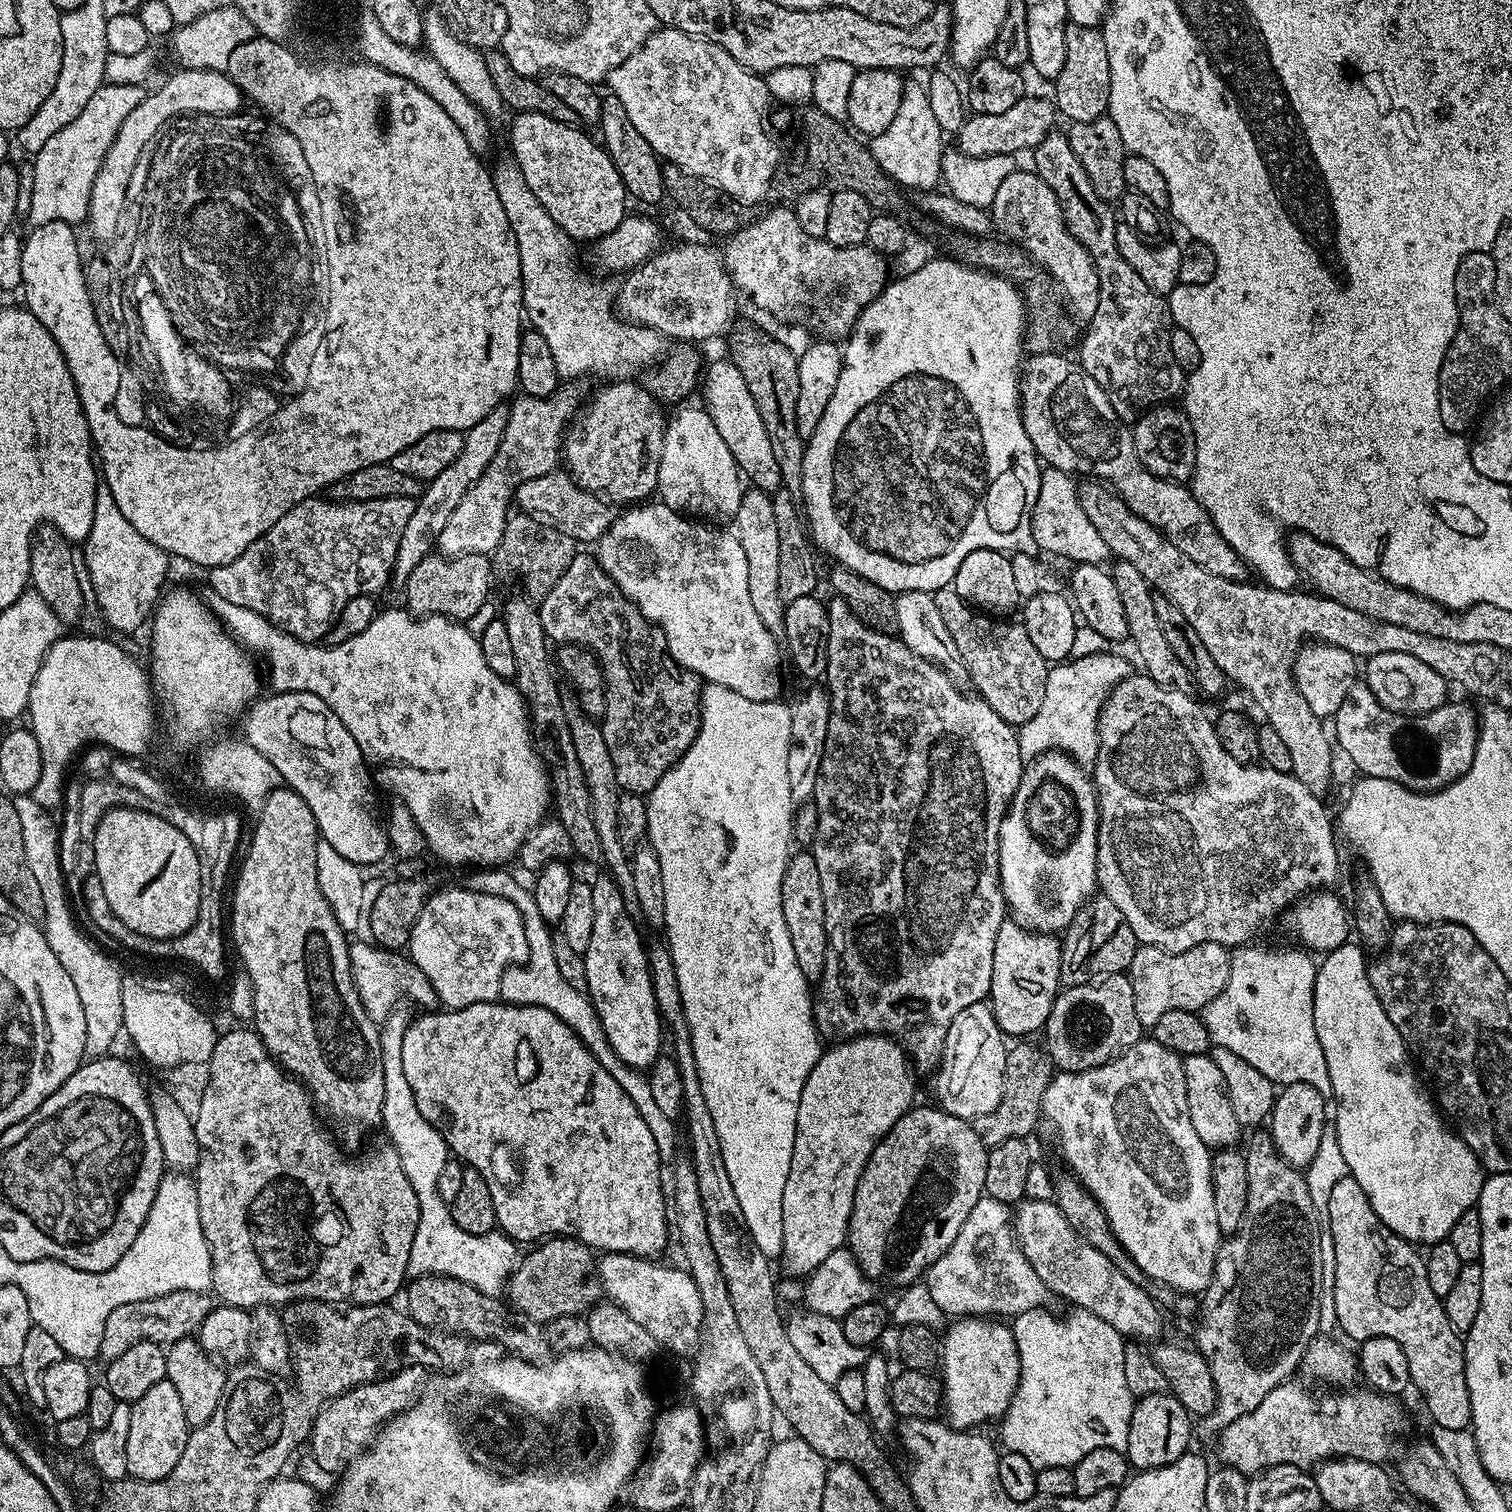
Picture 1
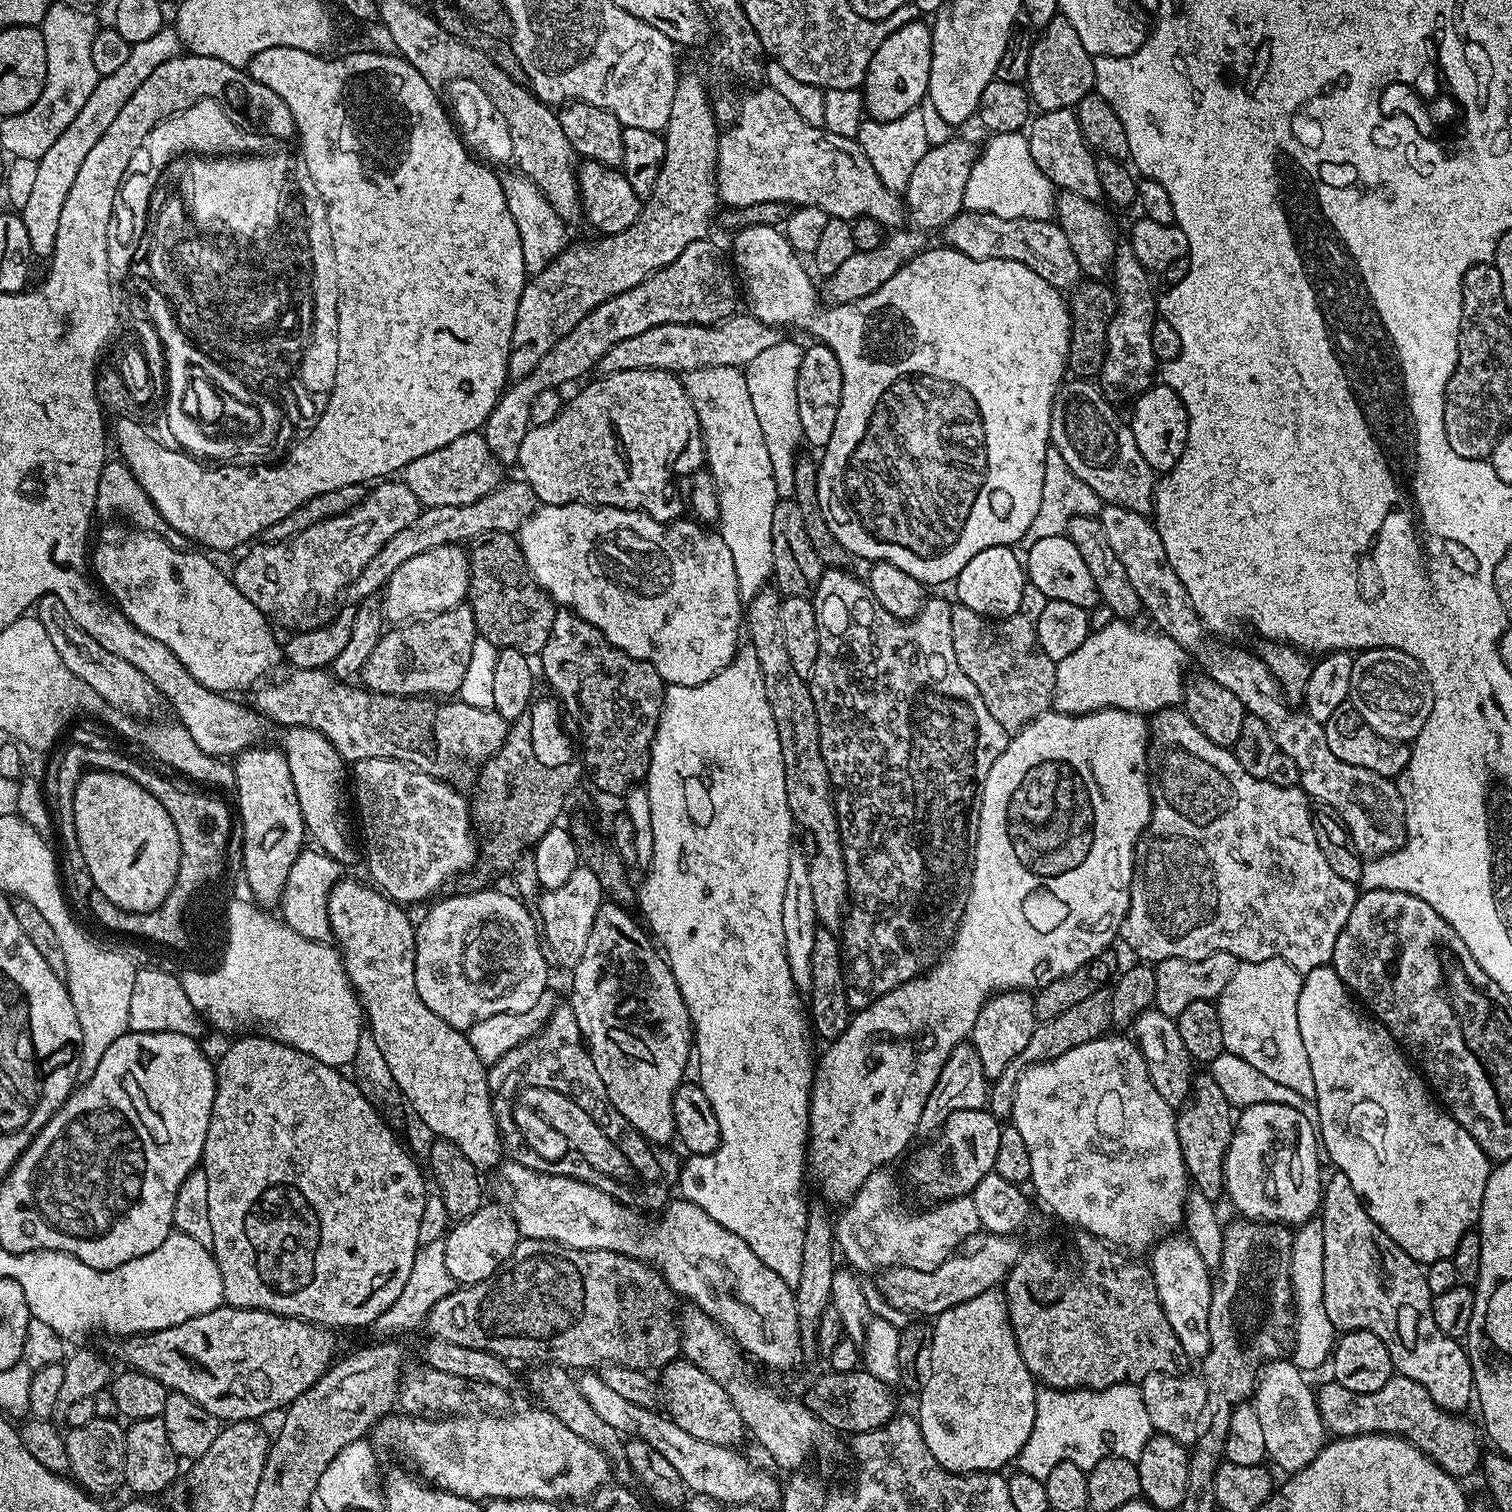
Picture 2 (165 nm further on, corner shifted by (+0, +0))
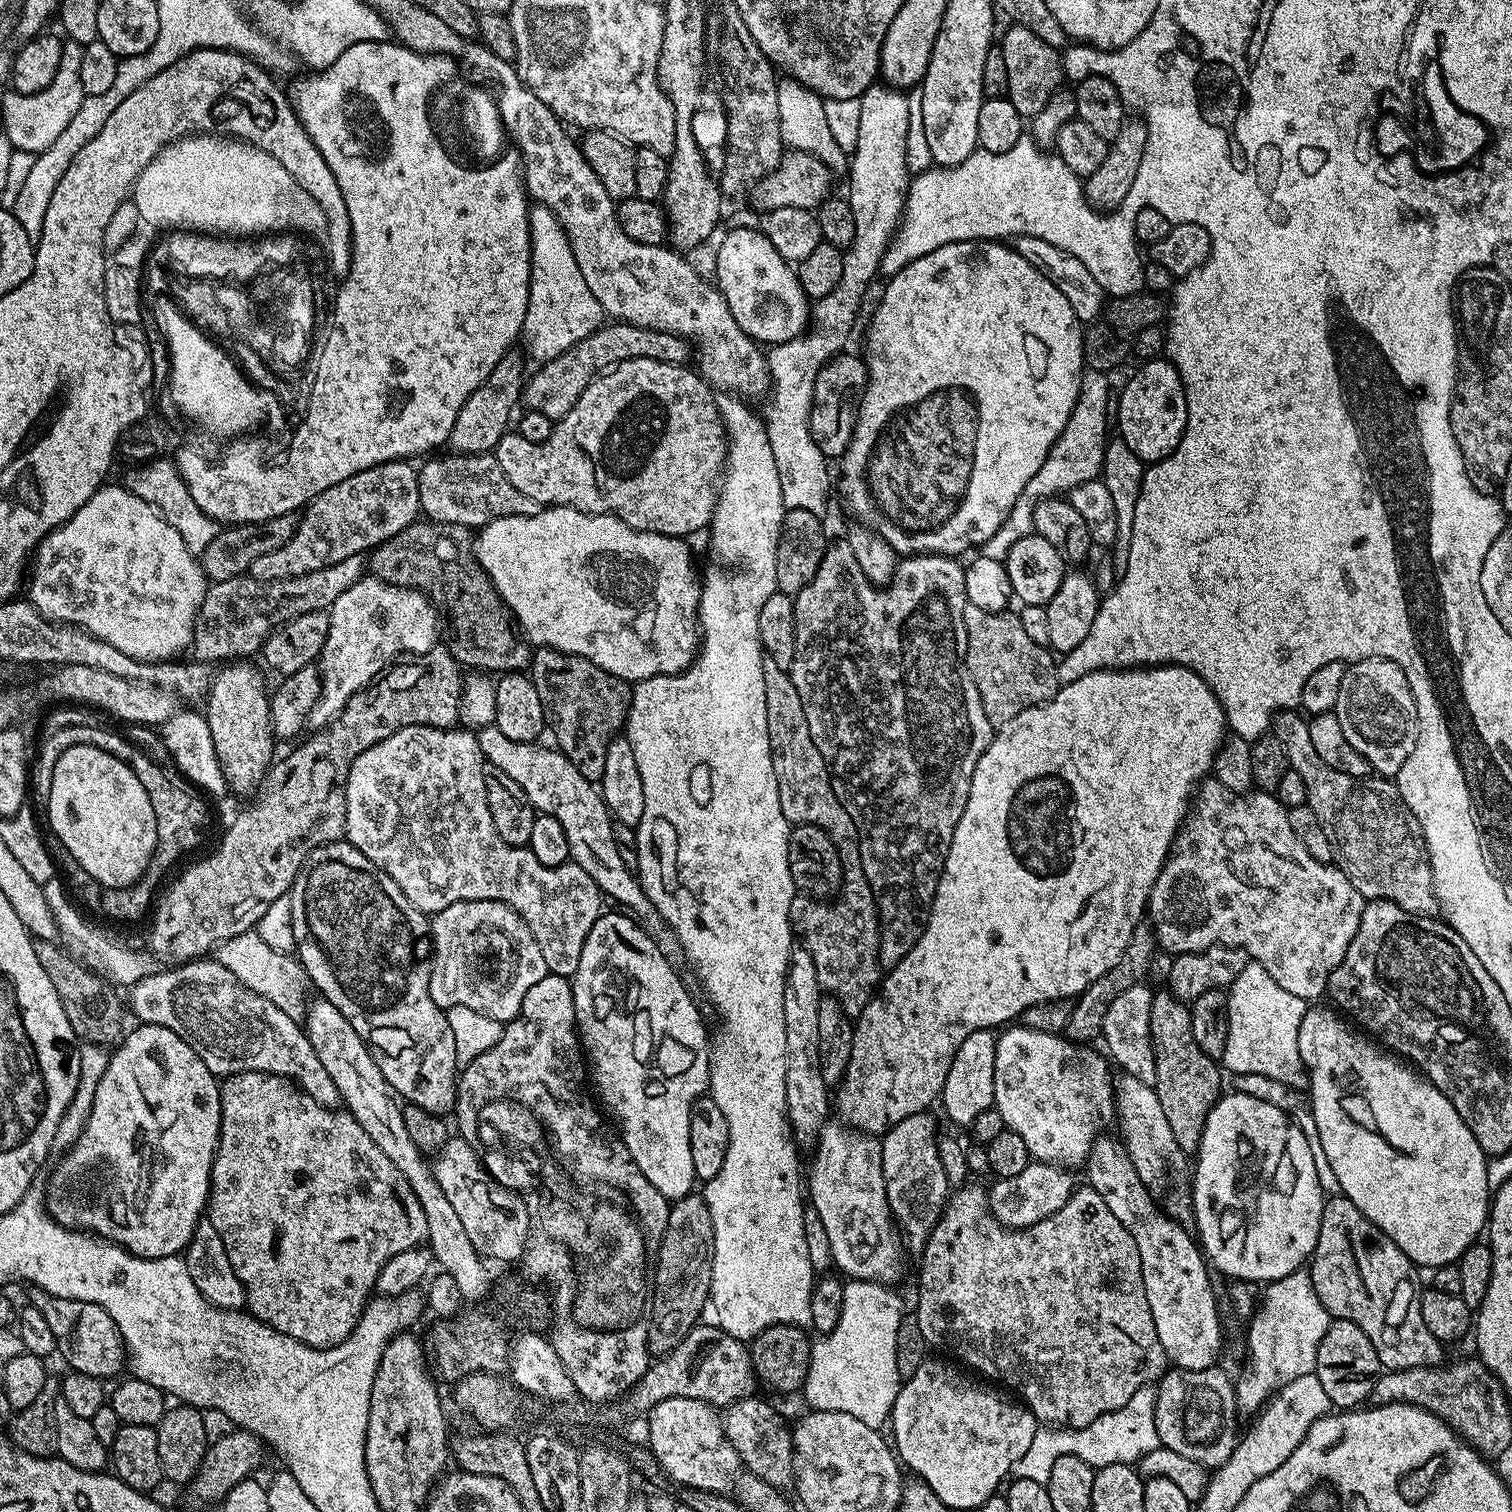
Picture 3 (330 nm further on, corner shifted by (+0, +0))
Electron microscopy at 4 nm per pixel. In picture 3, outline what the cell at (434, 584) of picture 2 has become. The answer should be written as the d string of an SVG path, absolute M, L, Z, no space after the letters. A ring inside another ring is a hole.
M371 574L354 582L327 609L330 630L318 661L320 697L308 713L307 723L316 730L326 727L354 694L373 683L403 652L423 654L437 647L435 611L432 601L415 588L387 584Z

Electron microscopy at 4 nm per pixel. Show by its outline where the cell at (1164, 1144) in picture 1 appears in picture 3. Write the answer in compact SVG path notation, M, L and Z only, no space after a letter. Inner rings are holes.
M1016 1026L1005 1027L996 1037L992 1099L995 1110L1002 1114L1005 1129L1018 1134L1022 1142L1026 1142L1026 1150L1030 1150L1033 1161L1069 1170L1079 1169L1090 1154L1092 1143L1101 1135L1103 1128L1100 1127L1104 1120L1114 1116L1114 1075L1108 1069L1109 1061L1103 1055L1100 1057L1098 1053L1091 1052L1088 1049L1091 1047L1077 1046L1055 1032L1012 1027Z

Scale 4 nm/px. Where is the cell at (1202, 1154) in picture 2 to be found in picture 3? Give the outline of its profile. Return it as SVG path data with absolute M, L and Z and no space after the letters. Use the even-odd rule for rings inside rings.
M1170 990L1153 991L1150 1008L1150 1038L1152 1049L1156 1052L1156 1082L1155 1089L1158 1102L1162 1102L1162 1110L1166 1113L1166 1122L1170 1122L1170 1131L1174 1134L1174 1142L1185 1154L1195 1154L1200 1149L1202 1130L1206 1126L1208 1111L1216 1105L1222 1095L1220 1089L1220 1072L1222 1068L1217 1061L1212 1060L1194 1042L1194 1026L1192 1025L1192 1009L1185 1001L1180 1000Z

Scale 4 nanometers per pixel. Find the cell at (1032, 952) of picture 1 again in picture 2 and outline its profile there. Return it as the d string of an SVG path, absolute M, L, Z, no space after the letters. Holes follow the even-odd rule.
M1013 990L989 996L982 1006L972 1027L970 1042L978 1054L978 1062L982 1062L982 1070L988 1075L989 1081L995 1082L1005 1070L1013 1067L1018 1054L1026 1050L1026 1042L1030 1042L1030 1034L1034 1034L1038 1023L1032 1002L1033 997L1027 991Z

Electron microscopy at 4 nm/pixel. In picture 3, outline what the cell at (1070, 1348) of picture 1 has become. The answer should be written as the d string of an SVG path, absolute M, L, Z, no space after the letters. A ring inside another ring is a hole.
M1149 1386L1140 1388L1126 1406L1116 1412L1102 1414L1085 1428L1065 1428L1063 1426L1040 1426L1034 1434L1034 1442L1030 1442L1026 1454L1012 1464L1011 1475L1017 1480L1030 1478L1030 1482L1048 1483L1050 1470L1054 1470L1054 1462L1063 1456L1082 1458L1094 1470L1111 1464L1135 1465L1150 1450L1161 1447L1156 1425L1156 1388Z

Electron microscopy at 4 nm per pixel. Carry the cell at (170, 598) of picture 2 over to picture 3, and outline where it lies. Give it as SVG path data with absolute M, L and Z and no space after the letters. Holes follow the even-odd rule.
M108 482L94 493L90 502L82 506L82 510L78 510L66 523L58 526L50 535L40 540L39 546L36 547L31 557L30 571L26 576L26 592L28 588L26 599L28 603L34 605L38 614L42 614L42 618L52 621L53 624L71 624L74 628L89 632L94 638L102 638L110 642L110 646L122 650L122 654L130 654L130 658L158 664L161 661L171 661L180 656L179 652L187 653L191 649L192 635L196 633L196 619L209 587L209 578L202 570L197 553L192 551L189 541L182 534L178 534L178 530L174 530L174 526L170 526L170 522L166 522L153 505L138 498L126 486L120 485L119 488L118 485Z

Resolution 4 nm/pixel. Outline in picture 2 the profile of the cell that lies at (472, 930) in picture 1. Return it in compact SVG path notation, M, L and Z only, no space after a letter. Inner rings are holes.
M511 891L508 892L464 892L461 896L448 896L445 900L437 899L435 901L437 904L416 924L416 959L413 960L412 965L414 966L414 982L418 986L418 998L422 998L422 1002L426 1002L426 1006L430 1006L430 1010L434 1010L434 1014L438 1014L438 1018L442 1018L442 1022L450 1026L467 1030L474 1027L479 1020L485 1020L494 1014L525 1012L534 1007L538 998L542 998L542 994L549 987L549 961L542 947L542 936L538 931L537 921L532 914L527 912L527 906L523 901Z

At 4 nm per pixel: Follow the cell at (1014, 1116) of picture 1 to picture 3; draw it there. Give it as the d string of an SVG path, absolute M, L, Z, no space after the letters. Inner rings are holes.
M1141 922L1130 934L1130 940L1122 951L1122 956L1115 962L1113 968L1102 978L1092 981L1088 989L1081 992L1078 999L1073 1003L1070 1022L1066 1029L1067 1039L1073 1042L1092 1042L1101 1035L1106 1022L1106 1010L1110 1010L1110 1002L1122 994L1122 990L1130 990L1130 986L1145 983L1148 975L1148 967L1151 958L1158 951L1156 933L1152 931L1147 923Z

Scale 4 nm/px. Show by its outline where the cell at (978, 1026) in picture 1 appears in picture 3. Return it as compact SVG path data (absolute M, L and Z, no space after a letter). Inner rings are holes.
M919 1112L883 1133L882 1174L886 1182L891 1217L895 1221L903 1243L916 1254L923 1253L933 1226L940 1221L944 1205L948 1202L950 1185L939 1157L936 1120L928 1112Z

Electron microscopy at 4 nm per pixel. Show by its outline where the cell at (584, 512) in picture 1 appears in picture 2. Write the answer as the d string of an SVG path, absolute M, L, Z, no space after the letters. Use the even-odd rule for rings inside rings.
M516 478L513 484L501 483L500 487L478 498L476 502L466 502L466 506L424 508L418 518L414 518L414 522L406 526L406 530L398 530L398 534L394 534L394 538L390 538L390 542L386 542L386 546L382 546L382 550L378 550L378 554L374 554L374 558L366 562L362 574L358 574L358 578L354 578L344 587L343 599L348 599L345 601L355 606L373 597L388 583L388 577L394 574L394 570L398 570L398 566L402 566L402 562L418 554L426 554L426 550L434 550L447 544L464 546L483 532L519 533L526 518L530 518L537 507L538 501L532 487L524 483L523 479Z

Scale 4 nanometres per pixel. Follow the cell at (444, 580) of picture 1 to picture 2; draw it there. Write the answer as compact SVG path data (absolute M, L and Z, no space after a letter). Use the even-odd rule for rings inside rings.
M467 603L415 622L389 627L381 635L378 646L374 646L374 654L366 658L363 687L369 692L402 697L455 697L462 686L477 635L474 614Z

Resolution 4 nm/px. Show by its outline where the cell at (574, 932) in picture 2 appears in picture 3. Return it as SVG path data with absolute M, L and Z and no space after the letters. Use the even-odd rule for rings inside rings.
M460 726L400 728L354 758L346 782L345 837L374 866L398 882L398 890L414 902L419 912L435 914L463 900L497 900L510 906L534 934L549 973L571 978L578 970L582 946L586 946L594 922L602 915L600 887L582 866L571 862L553 868L542 866L528 847L512 846L502 840L487 806L485 767L475 731Z

